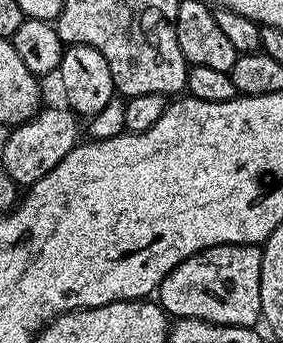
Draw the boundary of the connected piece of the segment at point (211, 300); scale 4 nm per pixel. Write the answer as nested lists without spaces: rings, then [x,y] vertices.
[[[214,245],[185,259],[159,285],[157,300],[164,313],[172,318],[192,317],[218,325],[258,326],[261,321],[261,259],[263,250],[257,245]]]

